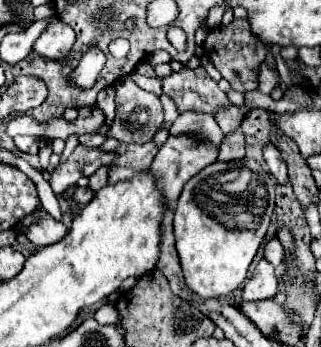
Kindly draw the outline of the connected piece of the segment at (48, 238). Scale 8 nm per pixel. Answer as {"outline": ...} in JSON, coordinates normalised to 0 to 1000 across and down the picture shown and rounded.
{"outline":[[[140,617],[121,640],[97,646],[78,663],[78,680],[90,686],[90,697],[103,697],[121,715],[184,697],[202,674],[209,674],[209,651],[184,634],[171,634],[165,622],[153,622],[153,617]]]}

